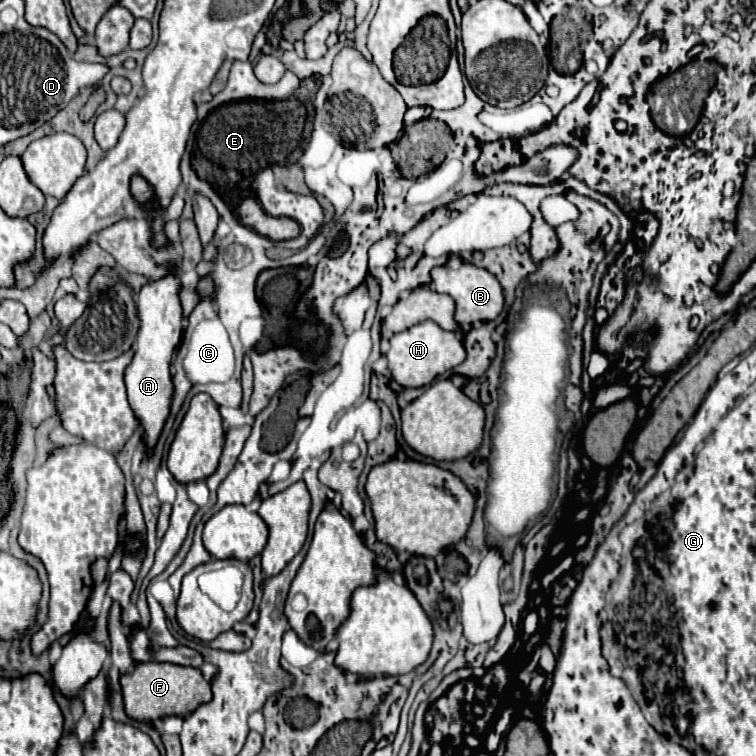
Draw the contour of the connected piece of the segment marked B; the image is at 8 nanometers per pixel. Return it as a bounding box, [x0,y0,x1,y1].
[430,260,504,326]

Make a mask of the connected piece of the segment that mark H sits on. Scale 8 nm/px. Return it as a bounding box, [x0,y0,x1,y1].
[386,320,466,388]

